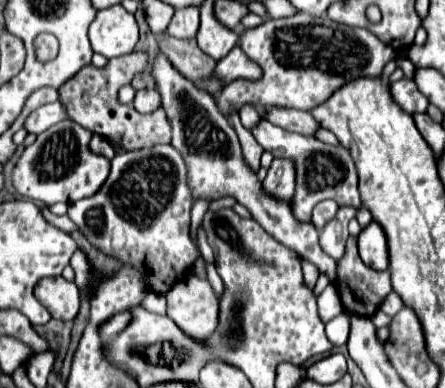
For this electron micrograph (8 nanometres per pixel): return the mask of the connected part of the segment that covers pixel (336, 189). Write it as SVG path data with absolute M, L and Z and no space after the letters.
M261 120L257 128L251 130L255 140L271 152L275 158L289 158L295 164L295 174L297 174L297 186L295 186L295 196L291 198L291 208L293 216L299 222L309 222L311 220L311 210L315 208L317 202L321 200L335 200L339 206L353 206L359 208L359 190L357 190L357 172L355 172L355 162L351 160L351 154L343 146L331 146L315 136L303 136L295 132L287 132L279 126L273 126L267 120Z

